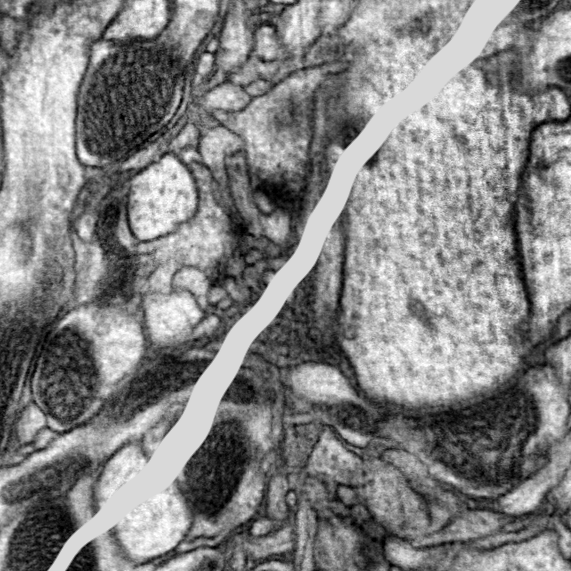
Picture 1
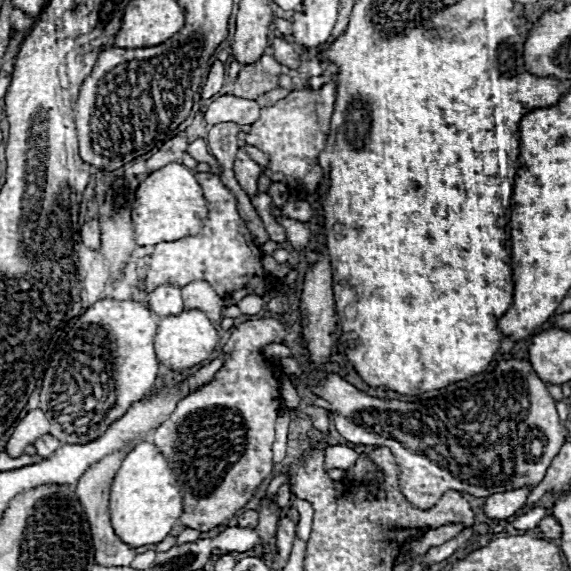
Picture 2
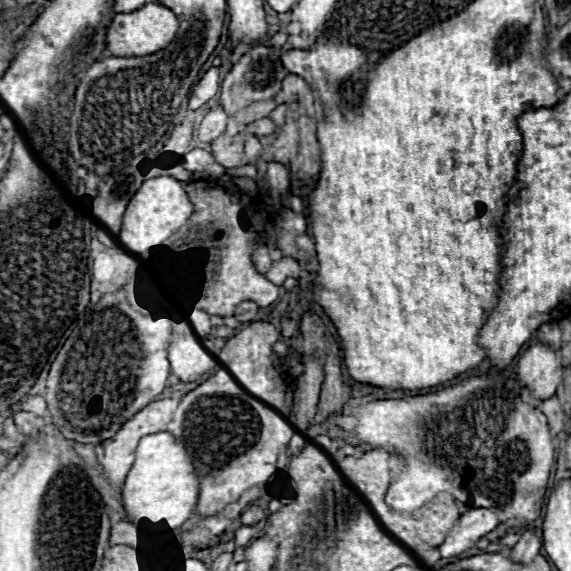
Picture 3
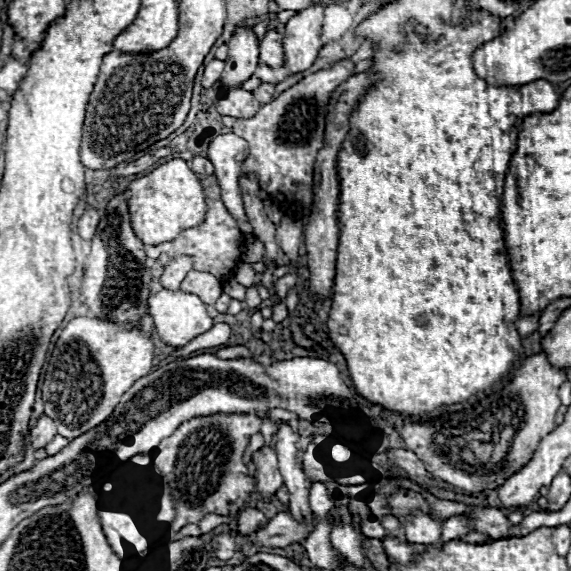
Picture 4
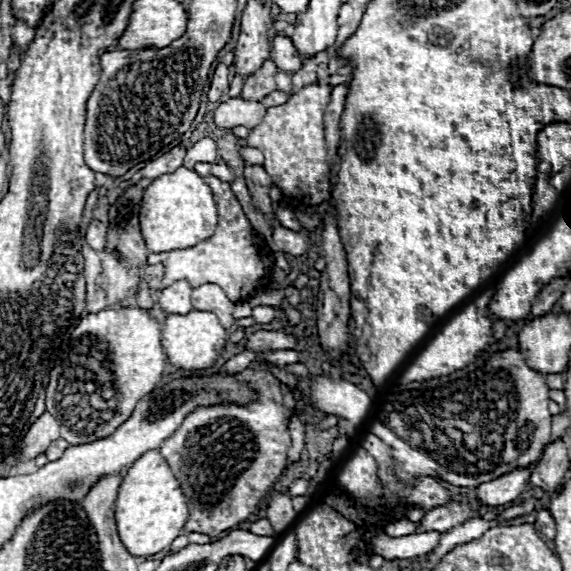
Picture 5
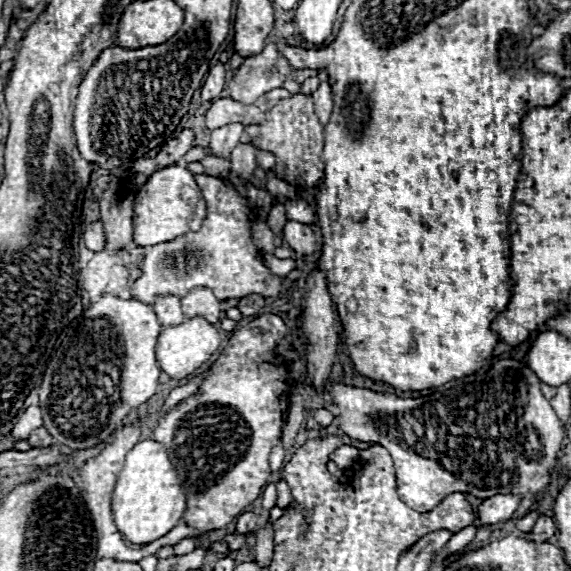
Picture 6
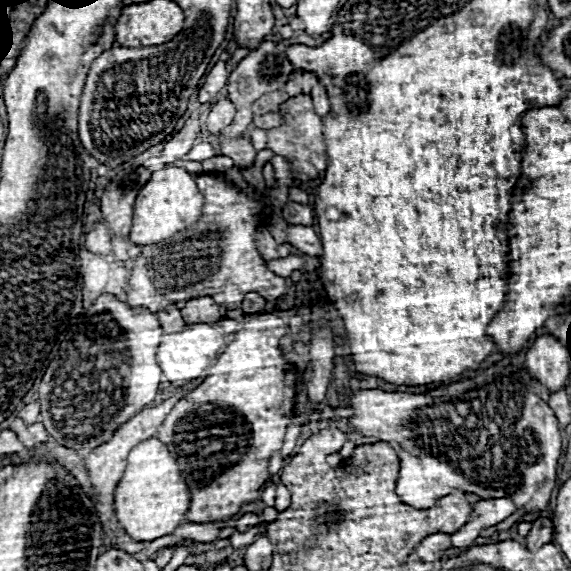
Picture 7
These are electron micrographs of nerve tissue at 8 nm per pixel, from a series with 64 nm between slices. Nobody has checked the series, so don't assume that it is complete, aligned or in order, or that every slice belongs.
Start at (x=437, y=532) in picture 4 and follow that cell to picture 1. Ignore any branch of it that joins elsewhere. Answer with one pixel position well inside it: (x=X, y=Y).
(x=385, y=491)

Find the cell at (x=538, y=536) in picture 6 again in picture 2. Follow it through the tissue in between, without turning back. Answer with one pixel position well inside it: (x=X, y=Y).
(x=550, y=529)

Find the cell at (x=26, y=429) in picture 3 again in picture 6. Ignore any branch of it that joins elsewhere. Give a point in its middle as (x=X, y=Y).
(x=41, y=439)

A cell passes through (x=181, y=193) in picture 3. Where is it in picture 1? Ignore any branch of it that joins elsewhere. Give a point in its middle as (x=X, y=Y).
(x=160, y=198)

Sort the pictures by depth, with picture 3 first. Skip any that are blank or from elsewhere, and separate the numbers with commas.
3, 7, 6, 2, 5, 1, 4

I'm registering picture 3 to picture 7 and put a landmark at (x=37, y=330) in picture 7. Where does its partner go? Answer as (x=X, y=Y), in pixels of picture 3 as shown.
(x=43, y=324)

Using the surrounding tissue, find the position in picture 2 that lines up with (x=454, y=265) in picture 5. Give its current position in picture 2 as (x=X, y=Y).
(x=436, y=252)

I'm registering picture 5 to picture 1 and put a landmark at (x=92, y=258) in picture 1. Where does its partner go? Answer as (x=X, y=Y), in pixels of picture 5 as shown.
(x=102, y=265)

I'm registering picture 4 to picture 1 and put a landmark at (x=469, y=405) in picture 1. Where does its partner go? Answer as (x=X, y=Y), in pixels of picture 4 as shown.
(x=461, y=399)

